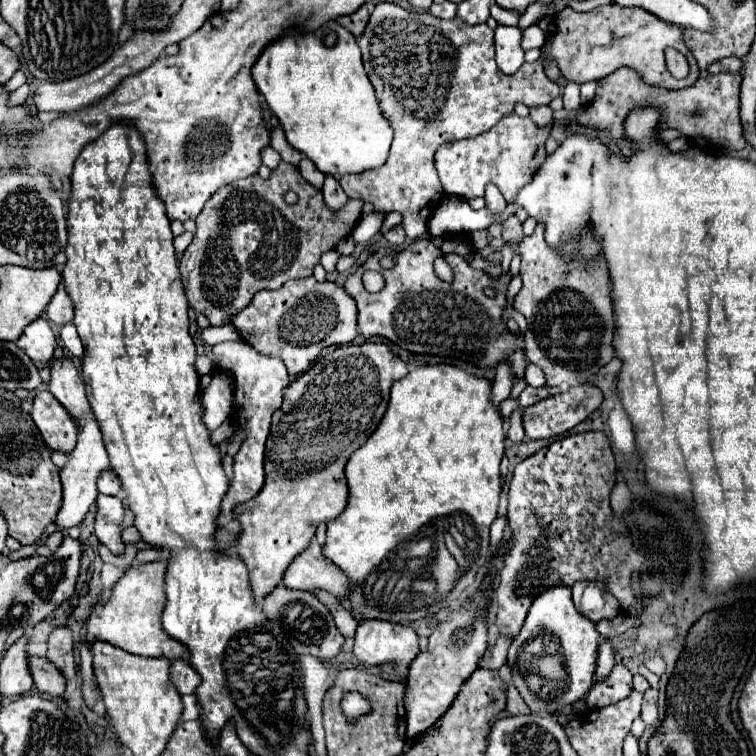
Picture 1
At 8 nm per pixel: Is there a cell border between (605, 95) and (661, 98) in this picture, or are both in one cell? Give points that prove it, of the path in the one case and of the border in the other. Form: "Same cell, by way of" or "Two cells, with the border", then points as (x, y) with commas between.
Same cell, by way of (608, 89)

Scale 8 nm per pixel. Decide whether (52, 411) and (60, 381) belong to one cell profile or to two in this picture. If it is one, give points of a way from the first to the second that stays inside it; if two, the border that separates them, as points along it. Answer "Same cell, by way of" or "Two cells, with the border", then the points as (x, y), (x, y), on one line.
Two cells, with the border (46, 388), (78, 423), (79, 429)

